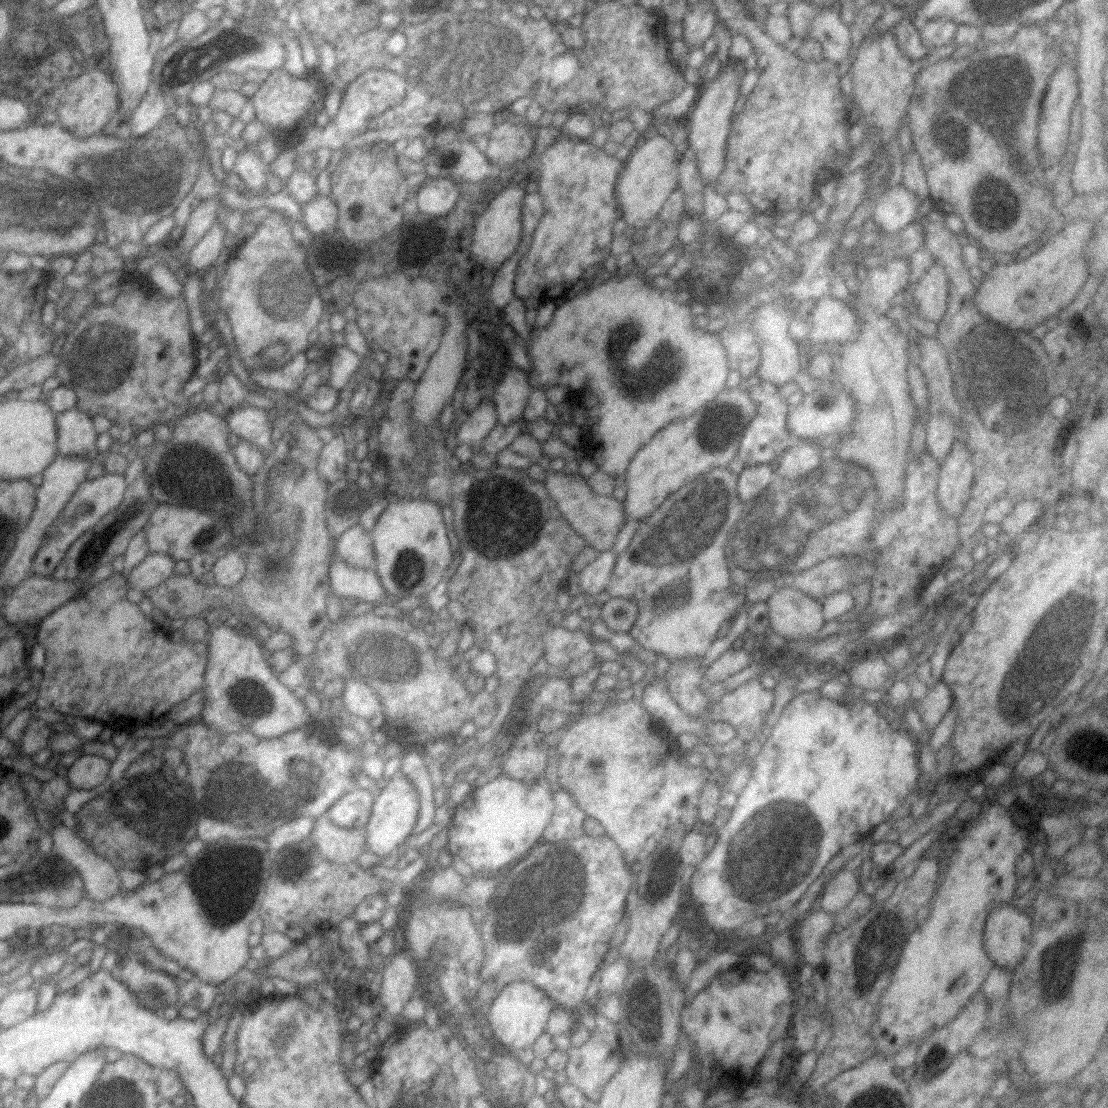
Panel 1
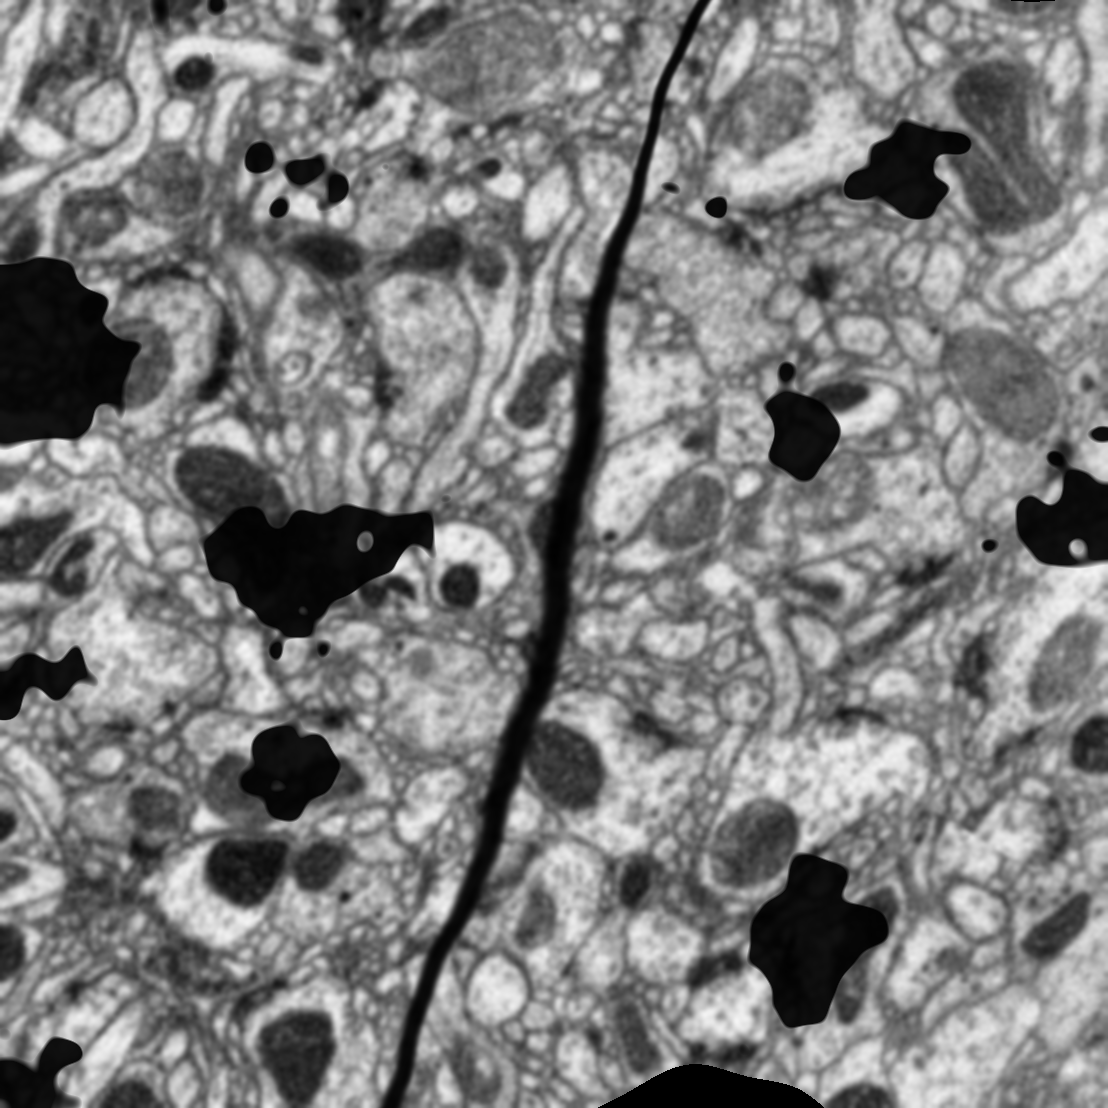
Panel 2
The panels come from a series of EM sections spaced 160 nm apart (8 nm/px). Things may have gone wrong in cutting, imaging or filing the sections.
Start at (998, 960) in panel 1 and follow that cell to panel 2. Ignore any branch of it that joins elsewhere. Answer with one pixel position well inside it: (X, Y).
(976, 913)

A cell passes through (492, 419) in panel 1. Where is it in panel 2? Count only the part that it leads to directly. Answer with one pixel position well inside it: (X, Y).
(489, 452)

